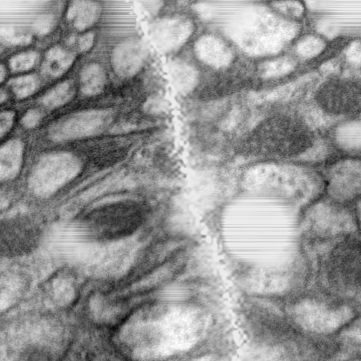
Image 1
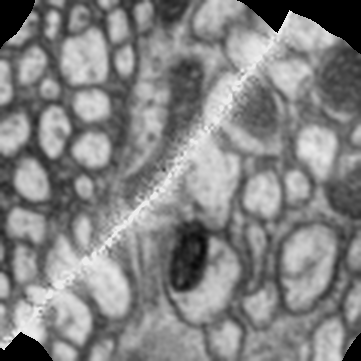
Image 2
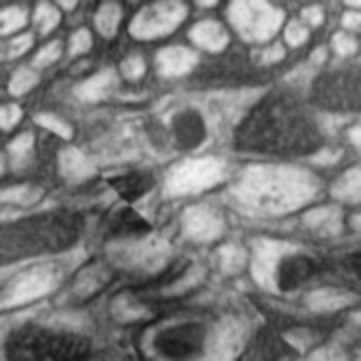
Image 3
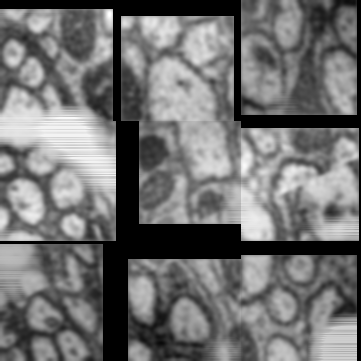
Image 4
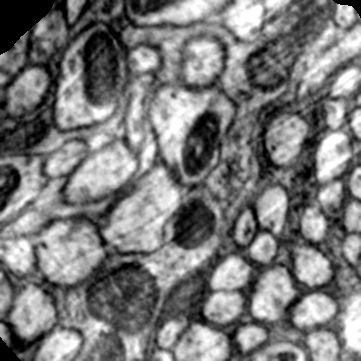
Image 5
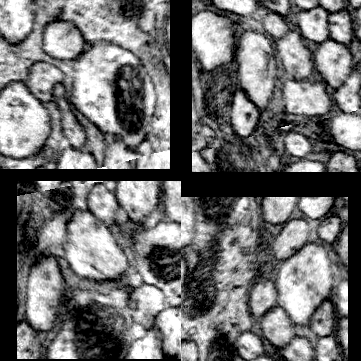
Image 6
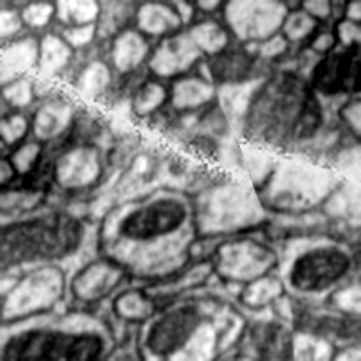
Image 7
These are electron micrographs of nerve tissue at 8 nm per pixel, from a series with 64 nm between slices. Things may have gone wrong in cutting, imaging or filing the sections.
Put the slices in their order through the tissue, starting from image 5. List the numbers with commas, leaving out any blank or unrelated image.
5, 7, 3, 4, 1, 6, 2

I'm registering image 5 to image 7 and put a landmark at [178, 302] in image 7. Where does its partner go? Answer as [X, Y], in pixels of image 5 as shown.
[120, 83]

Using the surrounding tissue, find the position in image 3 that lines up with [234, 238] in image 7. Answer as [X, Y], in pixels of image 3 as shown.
[198, 198]

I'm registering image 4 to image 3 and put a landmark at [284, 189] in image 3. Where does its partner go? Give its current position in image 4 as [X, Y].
[172, 81]

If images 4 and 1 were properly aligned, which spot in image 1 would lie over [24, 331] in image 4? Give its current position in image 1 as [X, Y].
[48, 42]

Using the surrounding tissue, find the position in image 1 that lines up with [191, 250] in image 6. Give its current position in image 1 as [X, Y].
[226, 166]

